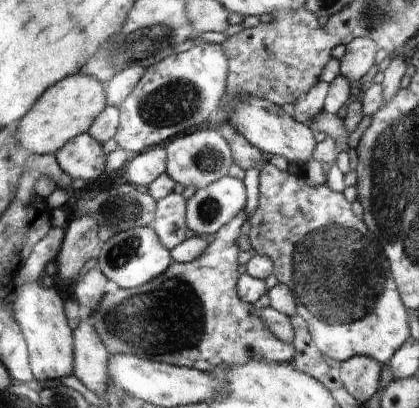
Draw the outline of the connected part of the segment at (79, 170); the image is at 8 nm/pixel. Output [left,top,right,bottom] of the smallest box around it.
[55,132,106,183]

